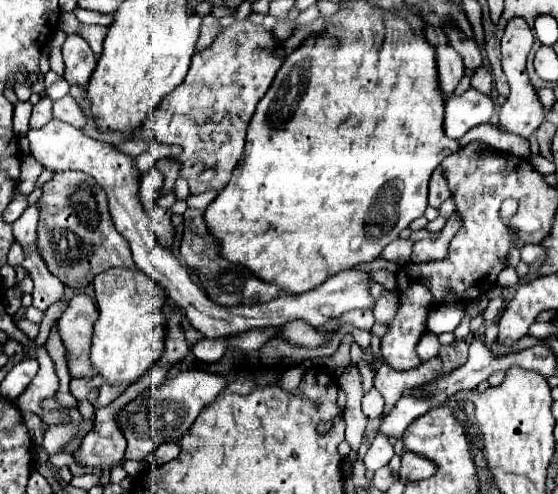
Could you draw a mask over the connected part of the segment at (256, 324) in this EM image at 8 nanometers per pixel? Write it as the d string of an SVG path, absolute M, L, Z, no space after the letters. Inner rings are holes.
M51 119L47 125L39 129L31 129L27 133L27 139L31 143L31 155L39 163L43 163L43 167L53 169L53 171L67 171L67 169L83 171L91 175L105 189L109 197L109 213L111 213L113 225L127 239L137 267L143 269L153 281L163 285L169 291L173 303L181 305L187 311L191 325L209 339L219 339L225 335L235 335L235 333L243 333L243 331L259 329L259 327L281 327L293 319L305 319L311 325L325 325L327 321L353 309L369 309L369 311L375 309L375 299L369 293L373 279L367 271L357 271L357 269L341 271L333 275L331 279L327 279L327 283L323 283L321 287L315 287L313 291L307 291L301 295L279 293L277 299L269 303L261 303L261 305L251 305L251 307L249 305L237 305L237 307L217 305L191 279L187 267L183 267L171 255L169 249L161 247L155 235L149 231L145 207L141 207L141 199L139 199L137 171L133 169L133 159L129 155L123 155L115 151L111 145L87 137L83 131L59 119Z

